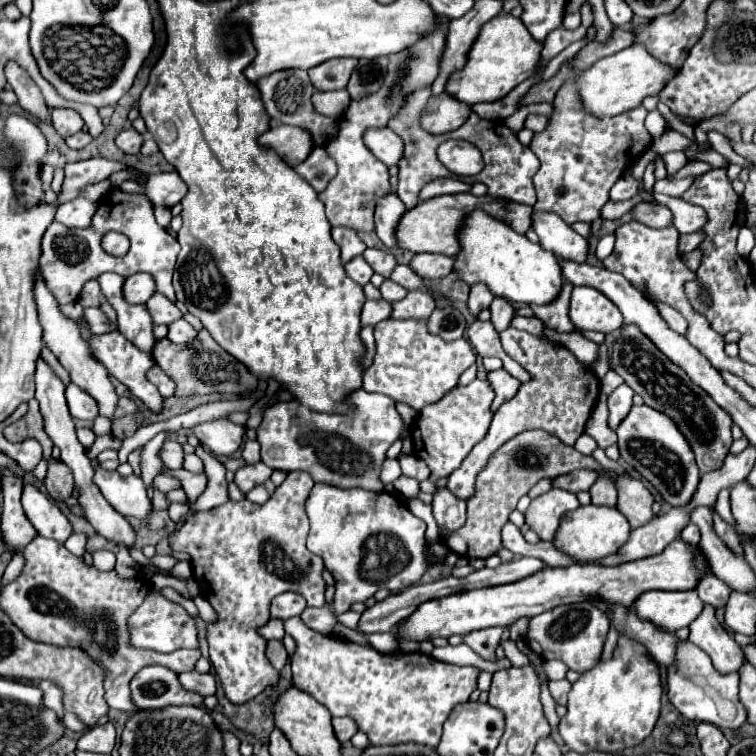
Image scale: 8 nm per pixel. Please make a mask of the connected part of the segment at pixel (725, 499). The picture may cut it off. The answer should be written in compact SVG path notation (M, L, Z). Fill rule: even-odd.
M728 489L720 490L718 494L718 500L716 500L716 512L730 524L736 528L736 520L732 518L731 505L730 505L730 493Z

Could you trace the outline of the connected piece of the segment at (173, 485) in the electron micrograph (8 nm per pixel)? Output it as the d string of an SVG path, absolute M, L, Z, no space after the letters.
M158 475L153 480L153 487L158 488L163 493L168 493L170 490L181 488L181 483L174 477Z

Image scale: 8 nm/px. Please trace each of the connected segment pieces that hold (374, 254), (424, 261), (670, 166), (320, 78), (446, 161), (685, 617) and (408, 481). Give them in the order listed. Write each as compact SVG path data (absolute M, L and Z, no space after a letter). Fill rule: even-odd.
M367 248L362 256L370 262L374 272L384 276L384 278L390 276L390 272L393 271L397 264L392 253L380 249Z
M416 254L410 268L422 278L444 278L454 268L454 258L444 254Z
M668 152L662 156L663 161L666 162L666 170L668 174L676 174L680 168L684 168L688 164L688 160L683 152Z
M332 58L308 70L308 76L314 88L320 92L338 90L338 88L346 88L354 66L356 66L356 58Z
M446 140L440 144L438 160L456 176L476 176L484 168L480 150L466 140Z
M650 590L642 594L632 608L640 618L654 622L660 628L676 632L678 628L690 626L696 616L702 612L704 604L700 602L696 590L682 592L666 592L666 590Z
M400 476L394 480L394 488L404 494L406 498L416 498L418 492L420 492L420 486L418 486L418 480L414 478L408 478L408 476Z

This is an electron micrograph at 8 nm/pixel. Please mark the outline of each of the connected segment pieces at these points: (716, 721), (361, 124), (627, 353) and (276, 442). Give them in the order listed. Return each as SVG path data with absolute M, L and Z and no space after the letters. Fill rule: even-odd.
M692 642L680 644L676 666L668 668L668 698L688 720L710 722L718 728L740 728L746 722L746 710L738 700L738 674L722 676Z
M436 16L436 30L432 34L424 34L416 46L410 46L408 50L400 50L400 54L388 56L388 70L384 76L384 82L378 92L368 94L360 100L352 100L348 110L342 114L336 138L328 138L324 144L324 150L328 150L328 156L336 160L338 174L332 178L332 182L318 194L318 198L326 206L326 216L332 226L348 226L356 232L372 232L374 230L374 208L376 198L382 198L384 194L394 192L388 182L388 168L364 146L364 130L368 128L386 128L390 118L402 110L404 102L410 94L414 94L420 88L430 86L438 72L440 72L440 58L444 52L444 38L448 34L448 18Z
M622 326L620 338L614 342L614 348L608 354L608 364L610 370L620 374L626 384L644 398L646 406L664 412L678 424L680 432L686 436L696 454L700 474L718 470L724 464L724 458L730 452L730 444L734 440L730 434L732 418L704 390L700 390L700 386L696 386L688 374L680 370L680 366L668 362L668 358L664 358L664 354L660 354L660 350L656 350L656 346L652 346L644 334L640 334L638 326Z
M358 390L350 396L350 404L354 406L354 410L348 416L310 412L308 408L300 406L296 400L272 404L270 408L266 408L264 420L256 430L258 442L262 446L260 450L262 462L272 470L282 470L282 472L304 470L312 476L314 482L320 482L320 484L330 484L336 488L364 488L364 490L380 492L384 484L378 480L378 476L380 476L382 462L386 458L386 450L400 439L406 424L396 412L396 404L392 402L392 398L384 394L370 394L370 392Z

